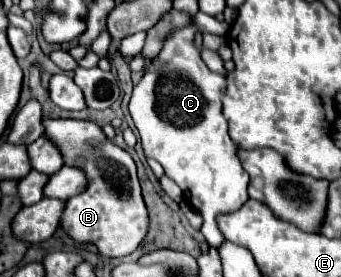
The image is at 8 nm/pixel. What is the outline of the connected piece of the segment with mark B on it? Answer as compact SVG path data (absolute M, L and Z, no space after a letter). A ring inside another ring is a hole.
M44 118L42 126L44 126L44 136L50 142L54 142L56 148L60 150L64 164L72 166L72 168L80 168L88 180L88 186L82 194L66 200L66 206L64 206L64 212L60 218L60 228L78 244L94 244L98 248L98 252L106 258L122 258L122 256L132 254L144 242L148 228L150 228L148 210L142 200L142 192L140 192L138 176L136 176L136 164L134 164L132 156L126 150L122 150L120 146L116 146L112 140L108 140L106 134L102 132L102 128L94 122Z

